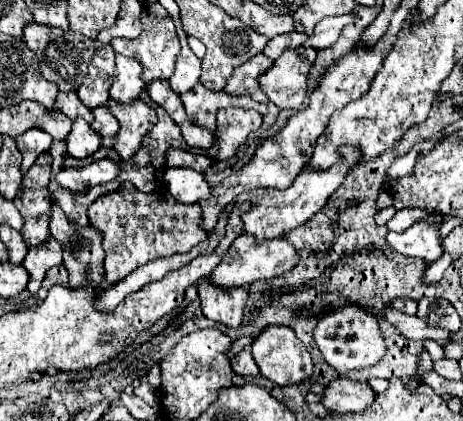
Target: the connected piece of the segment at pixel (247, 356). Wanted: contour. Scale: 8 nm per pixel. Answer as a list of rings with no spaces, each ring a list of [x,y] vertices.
[[[241,350],[235,358],[231,358],[231,368],[241,376],[259,376],[259,366],[255,364],[251,350]]]

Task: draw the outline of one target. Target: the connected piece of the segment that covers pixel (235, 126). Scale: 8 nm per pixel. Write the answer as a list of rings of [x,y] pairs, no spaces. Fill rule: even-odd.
[[[222,108],[216,121],[216,150],[206,150],[206,155],[213,160],[226,160],[235,156],[247,136],[261,126],[261,114],[251,108]]]

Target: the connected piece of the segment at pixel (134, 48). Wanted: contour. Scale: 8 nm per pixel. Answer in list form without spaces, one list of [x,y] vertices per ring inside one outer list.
[[[143,2],[143,10],[141,10],[141,26],[143,32],[135,38],[135,40],[127,40],[127,38],[111,38],[111,46],[117,54],[123,56],[131,56],[135,60],[141,62],[143,66],[143,82],[149,84],[153,80],[169,80],[173,70],[175,70],[175,56],[179,52],[179,40],[175,34],[175,24],[171,20],[171,16],[167,14],[167,10],[155,2],[155,4],[145,4]]]

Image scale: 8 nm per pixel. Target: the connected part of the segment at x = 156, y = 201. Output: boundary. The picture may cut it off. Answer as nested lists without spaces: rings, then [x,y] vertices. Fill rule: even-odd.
[[[119,188],[111,194],[99,196],[89,206],[89,222],[103,234],[103,244],[107,250],[107,260],[113,260],[117,266],[107,278],[117,282],[127,276],[133,268],[147,264],[151,258],[171,256],[179,252],[189,252],[199,242],[207,240],[207,230],[201,228],[203,216],[199,204],[181,204],[171,196],[143,194],[137,188]],[[123,244],[123,246],[121,246]],[[149,246],[157,248],[157,256],[149,256]]]

